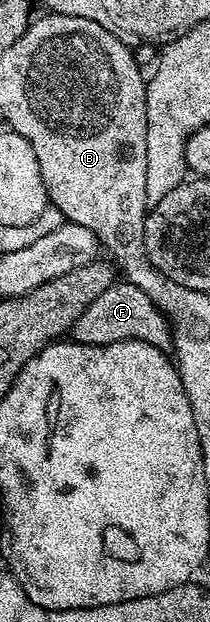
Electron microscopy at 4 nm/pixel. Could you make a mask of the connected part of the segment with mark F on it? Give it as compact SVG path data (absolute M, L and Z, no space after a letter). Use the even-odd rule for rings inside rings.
M126 282L112 284L105 294L93 298L93 302L77 318L71 328L70 339L76 344L112 344L122 340L144 340L164 350L172 347L171 322L160 312L159 307L137 286Z

